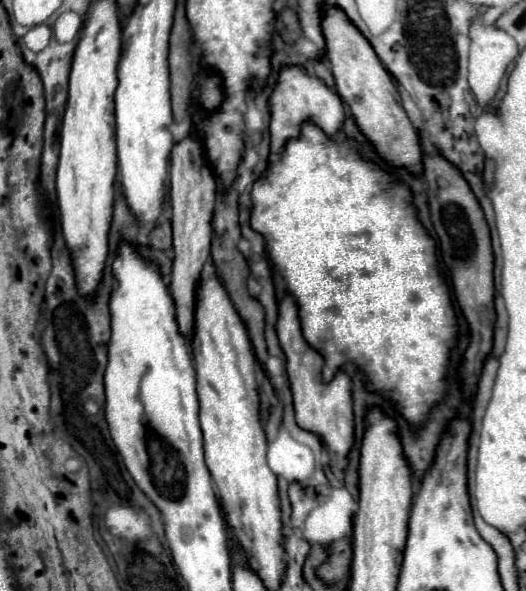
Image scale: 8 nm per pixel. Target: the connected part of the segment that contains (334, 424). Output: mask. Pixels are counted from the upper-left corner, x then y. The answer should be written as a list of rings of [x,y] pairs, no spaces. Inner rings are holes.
[[[285,293],[279,303],[279,319],[277,319],[277,335],[281,341],[281,347],[287,357],[287,375],[291,381],[293,391],[293,403],[295,403],[295,417],[299,427],[309,429],[317,433],[325,447],[329,447],[339,467],[343,469],[347,465],[347,453],[353,445],[353,409],[351,409],[351,377],[345,373],[345,369],[337,369],[335,377],[325,383],[321,379],[323,369],[323,355],[313,349],[303,333],[301,333],[301,321],[299,321],[299,307],[293,295]]]

